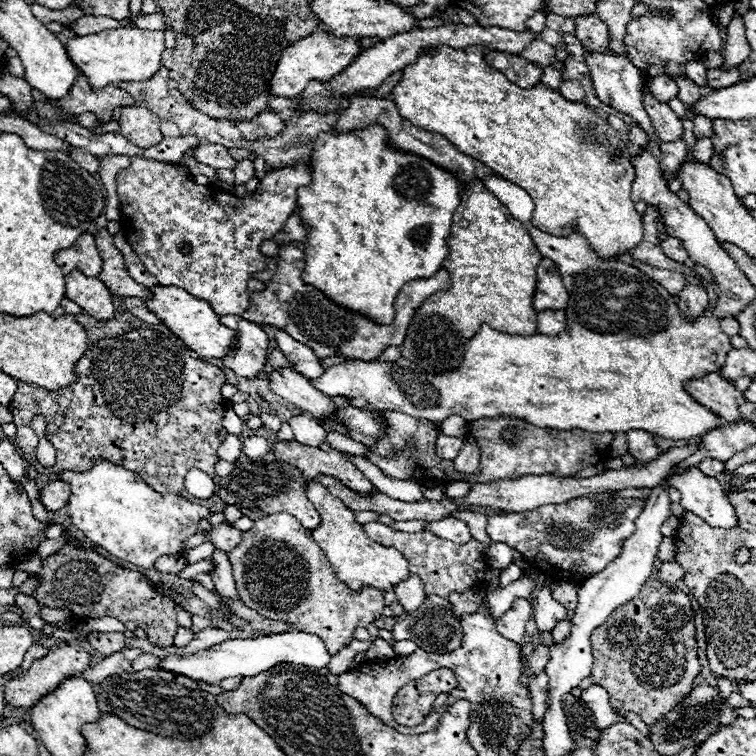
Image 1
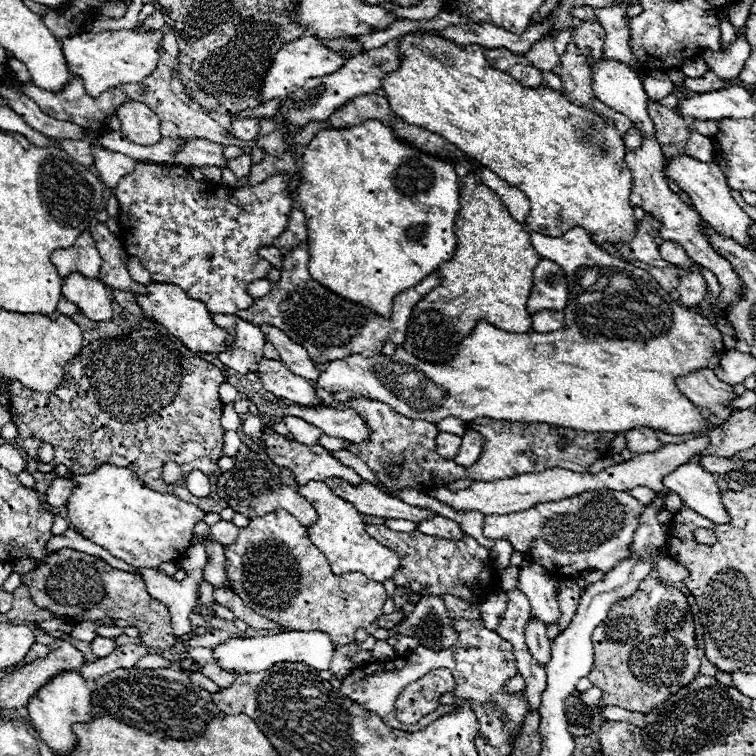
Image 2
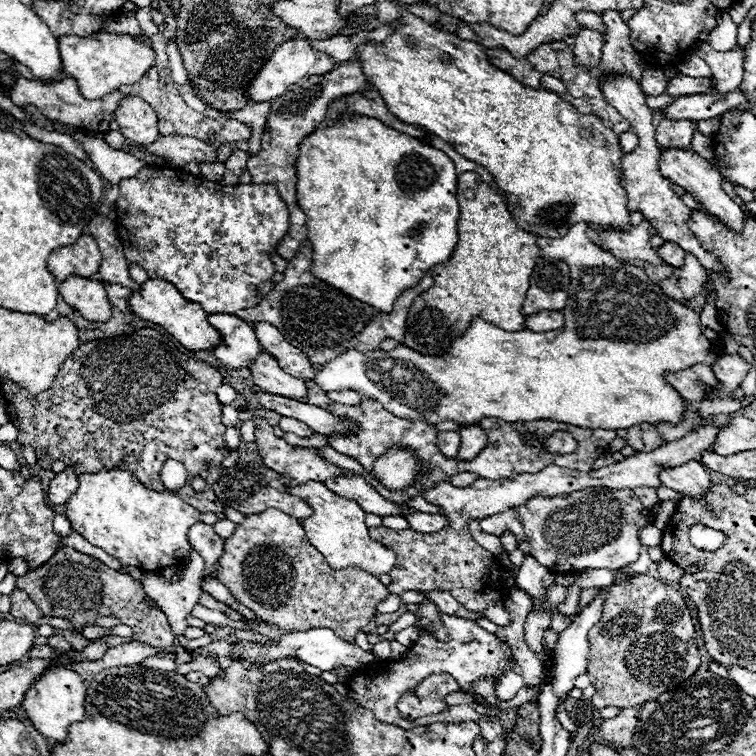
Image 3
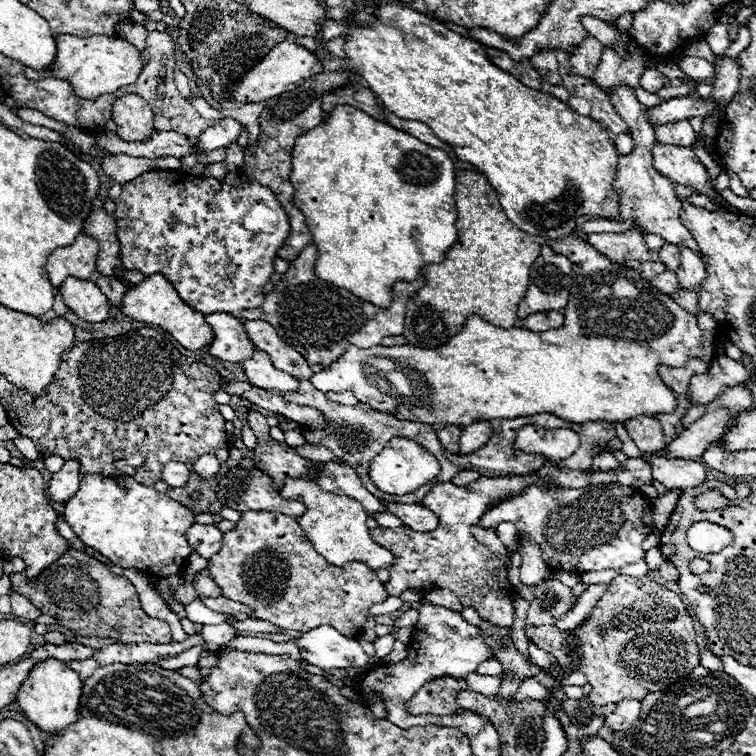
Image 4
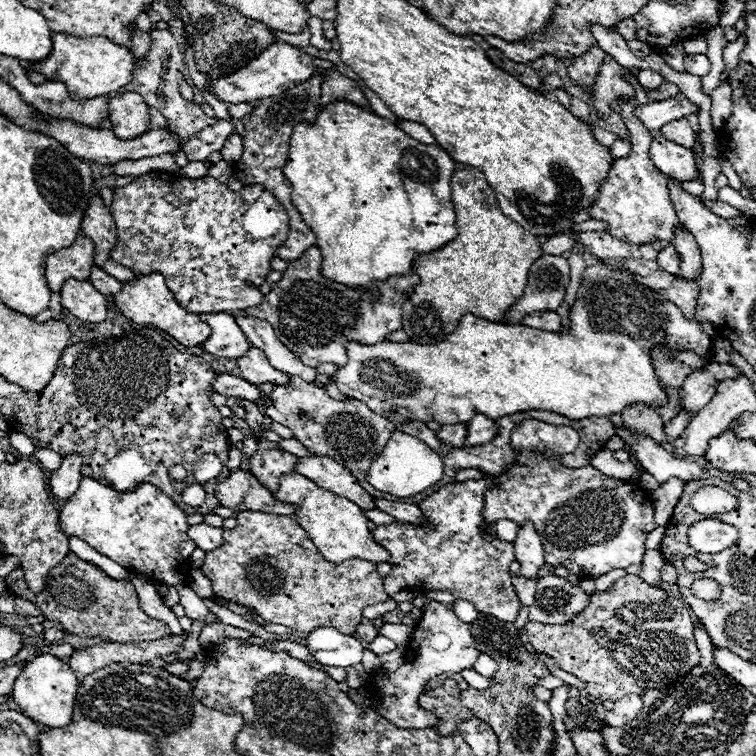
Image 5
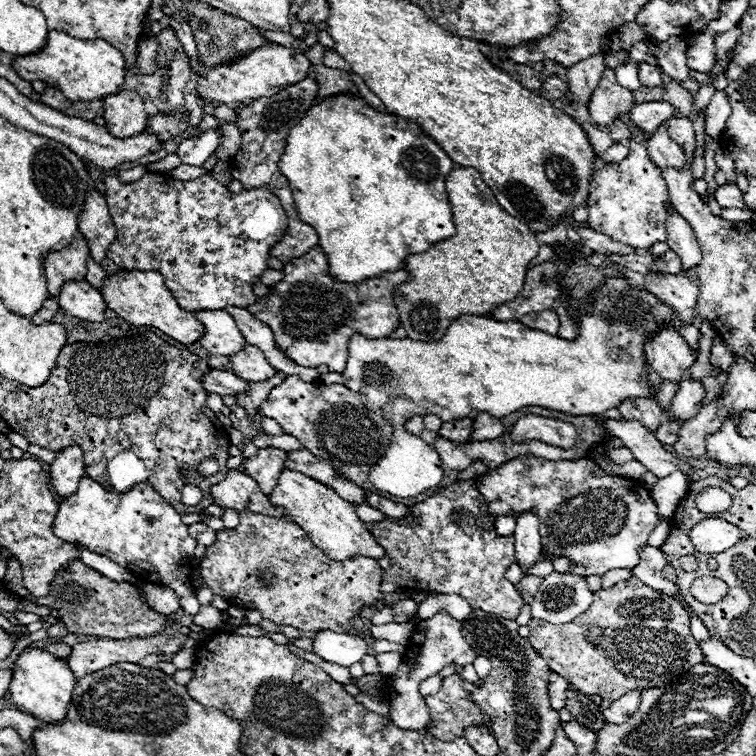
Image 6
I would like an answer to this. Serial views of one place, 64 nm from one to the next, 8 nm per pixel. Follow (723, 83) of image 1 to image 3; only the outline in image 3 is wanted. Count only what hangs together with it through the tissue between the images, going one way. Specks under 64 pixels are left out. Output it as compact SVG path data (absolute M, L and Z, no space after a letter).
M676 76L670 80L666 94L668 96L684 96L684 94L698 94L698 92L710 92L714 88L714 78L700 78L692 80L690 76Z

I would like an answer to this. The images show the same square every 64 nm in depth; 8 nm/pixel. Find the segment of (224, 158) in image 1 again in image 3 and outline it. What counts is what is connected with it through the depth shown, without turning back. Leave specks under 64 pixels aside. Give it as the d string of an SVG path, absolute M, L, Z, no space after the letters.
M160 136L154 144L142 146L144 150L152 154L160 154L166 158L172 158L174 164L186 166L188 162L196 164L212 164L218 162L216 158L216 146L212 146L206 140L198 140L192 136Z

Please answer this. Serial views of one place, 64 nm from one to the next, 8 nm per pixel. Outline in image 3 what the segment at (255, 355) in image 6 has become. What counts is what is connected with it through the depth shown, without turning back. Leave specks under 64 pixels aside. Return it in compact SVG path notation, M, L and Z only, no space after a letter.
M260 354L256 358L256 362L250 366L250 374L252 374L254 384L258 388L266 390L268 394L288 396L292 400L302 400L308 392L304 380L294 378L288 372L284 372L278 366L278 362L268 354Z

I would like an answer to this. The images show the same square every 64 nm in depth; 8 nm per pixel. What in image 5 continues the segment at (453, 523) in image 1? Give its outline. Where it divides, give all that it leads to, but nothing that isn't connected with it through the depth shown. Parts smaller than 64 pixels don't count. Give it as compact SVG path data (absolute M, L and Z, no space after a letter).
M376 498L376 508L390 514L396 518L400 524L414 524L414 526L424 526L424 514L416 504L402 504L402 502L388 502L384 498Z

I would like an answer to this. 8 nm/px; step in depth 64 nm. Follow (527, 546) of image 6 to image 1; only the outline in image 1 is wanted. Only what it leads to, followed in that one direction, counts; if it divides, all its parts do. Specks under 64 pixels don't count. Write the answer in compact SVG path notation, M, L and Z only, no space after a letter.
M540 588L534 592L532 598L532 608L534 608L534 620L540 632L550 632L554 626L566 618L566 608L560 606L554 598L550 588Z

